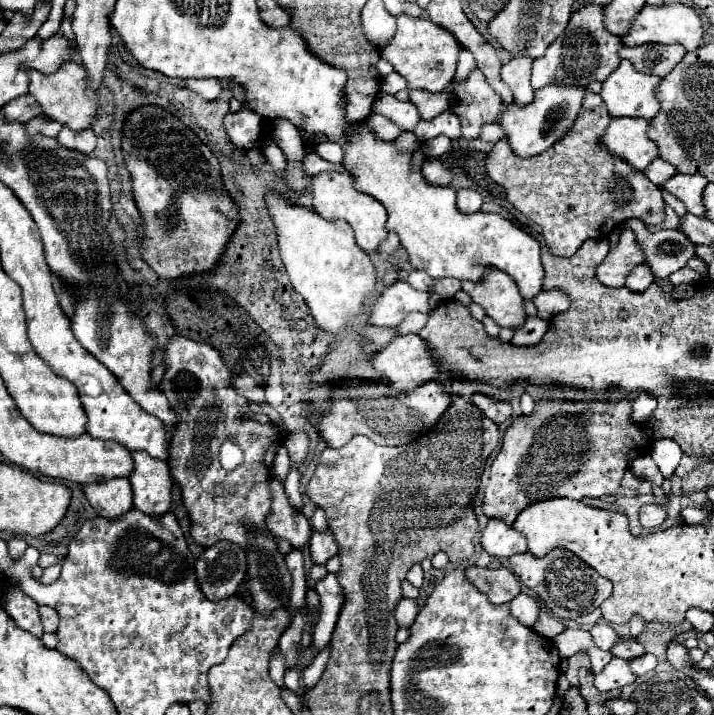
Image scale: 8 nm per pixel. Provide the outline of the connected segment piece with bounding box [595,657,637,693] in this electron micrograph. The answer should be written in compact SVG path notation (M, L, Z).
M617 657L611 663L607 663L605 669L599 675L595 675L595 687L603 693L607 693L611 689L625 687L633 681L637 681L637 677L631 673L629 665L623 663L621 659L617 659Z

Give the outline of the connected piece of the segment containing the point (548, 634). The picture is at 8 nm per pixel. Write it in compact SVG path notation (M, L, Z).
M535 597L535 601L539 603L539 619L533 625L533 631L537 631L539 635L543 635L545 639L553 639L555 635L559 635L561 631L565 631L565 625L557 619L551 617L551 613L543 607L543 603Z

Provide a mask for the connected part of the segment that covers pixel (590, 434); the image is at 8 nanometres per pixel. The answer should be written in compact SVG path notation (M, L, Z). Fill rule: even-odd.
M539 401L535 403L535 413L531 417L517 417L505 431L499 453L493 459L489 483L485 489L481 511L491 519L501 519L507 525L513 525L515 517L523 507L543 501L549 497L603 497L615 495L619 491L621 479L629 463L651 451L653 439L647 435L643 425L629 421L629 409L633 401L619 403L571 403L571 401Z

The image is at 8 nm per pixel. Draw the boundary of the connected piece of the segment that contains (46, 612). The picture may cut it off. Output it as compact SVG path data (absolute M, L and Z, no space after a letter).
M41 607L39 613L41 613L41 621L43 621L43 627L45 627L45 633L55 633L57 625L59 625L57 611L53 607Z

